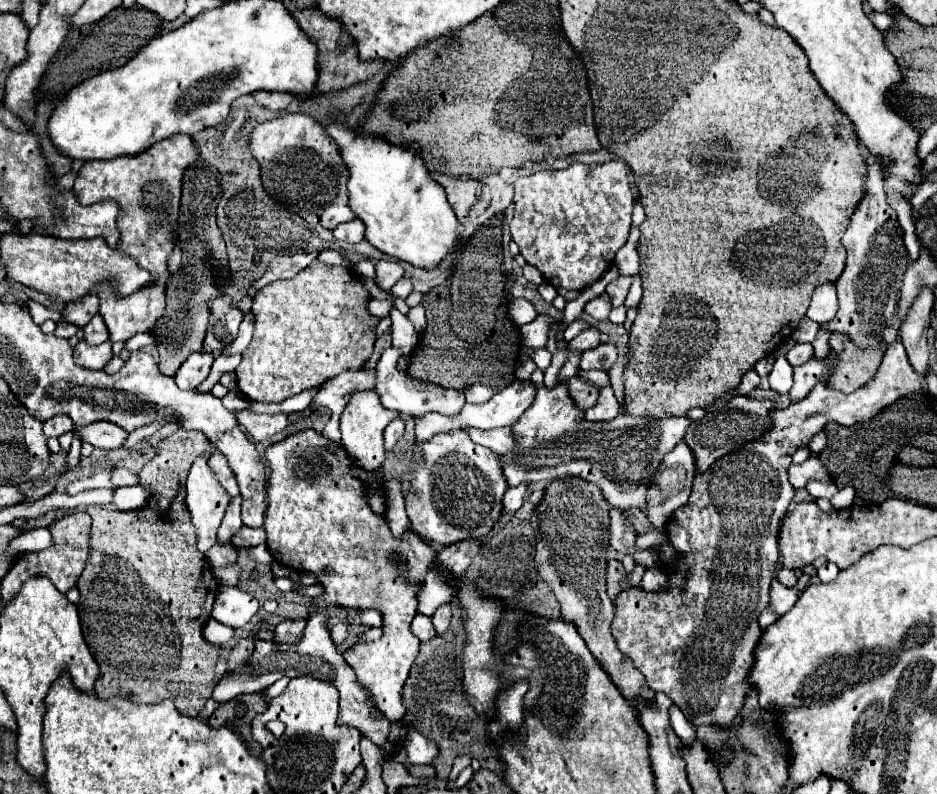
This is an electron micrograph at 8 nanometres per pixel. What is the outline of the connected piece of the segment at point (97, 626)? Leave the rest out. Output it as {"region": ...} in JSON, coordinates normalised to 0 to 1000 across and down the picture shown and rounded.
{"region":[[[190,540],[181,550],[173,553],[166,576],[156,583],[147,596],[149,611],[162,621],[162,631],[175,628],[175,641],[156,639],[149,644],[117,644],[107,636],[98,636],[92,646],[98,651],[98,707],[85,724],[83,744],[83,775],[90,805],[107,838],[109,853],[102,858],[105,880],[134,878],[143,885],[166,888],[175,880],[184,880],[188,893],[199,903],[211,903],[220,880],[226,878],[231,865],[228,843],[235,830],[231,815],[231,832],[226,827],[226,812],[218,805],[218,785],[226,775],[233,734],[226,724],[226,714],[218,699],[209,691],[209,664],[205,661],[199,641],[196,606],[211,573],[222,565],[222,553],[213,543]]]}

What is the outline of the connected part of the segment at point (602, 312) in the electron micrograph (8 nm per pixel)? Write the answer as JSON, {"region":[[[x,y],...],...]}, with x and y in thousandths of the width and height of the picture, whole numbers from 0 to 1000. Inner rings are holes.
{"region":[[[645,369],[645,372],[628,379],[625,387],[623,387],[623,394],[628,394],[630,399],[634,399],[636,404],[645,404],[645,402],[649,402],[651,389],[653,389],[651,387],[651,374]]]}

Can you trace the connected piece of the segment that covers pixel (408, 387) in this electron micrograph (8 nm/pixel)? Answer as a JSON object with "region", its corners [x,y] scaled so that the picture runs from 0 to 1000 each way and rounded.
{"region":[[[414,437],[403,460],[401,460],[401,485],[399,485],[399,492],[406,497],[406,508],[416,515],[416,518],[425,518],[425,520],[431,520],[431,523],[438,523],[438,525],[444,525],[444,523],[453,523],[457,518],[467,518],[467,520],[474,520],[474,523],[487,523],[491,520],[495,508],[497,506],[496,494],[487,492],[487,490],[470,490],[461,482],[450,482],[446,477],[440,477],[435,475],[433,470],[427,470],[423,467],[423,437]]]}

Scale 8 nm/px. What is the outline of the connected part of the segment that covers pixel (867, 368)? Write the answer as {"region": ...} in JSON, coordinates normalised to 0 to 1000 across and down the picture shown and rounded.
{"region":[[[886,422],[886,440],[890,442],[894,460],[884,480],[884,487],[899,495],[909,495],[922,487],[935,472],[943,450],[943,440],[911,440],[901,422]]]}

